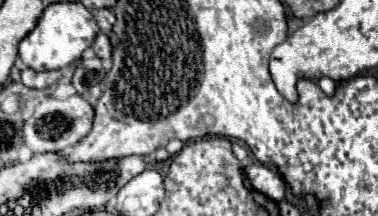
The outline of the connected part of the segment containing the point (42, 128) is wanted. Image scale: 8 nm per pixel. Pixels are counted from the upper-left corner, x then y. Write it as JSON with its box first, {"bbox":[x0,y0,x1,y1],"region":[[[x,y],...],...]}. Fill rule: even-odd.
{"bbox":[24,94,94,154],"region":[[[74,94],[66,100],[58,100],[50,96],[50,98],[44,98],[36,106],[34,114],[24,122],[24,142],[36,154],[62,152],[68,146],[74,146],[76,142],[80,142],[90,132],[92,122],[94,122],[94,108],[80,94]]]}

